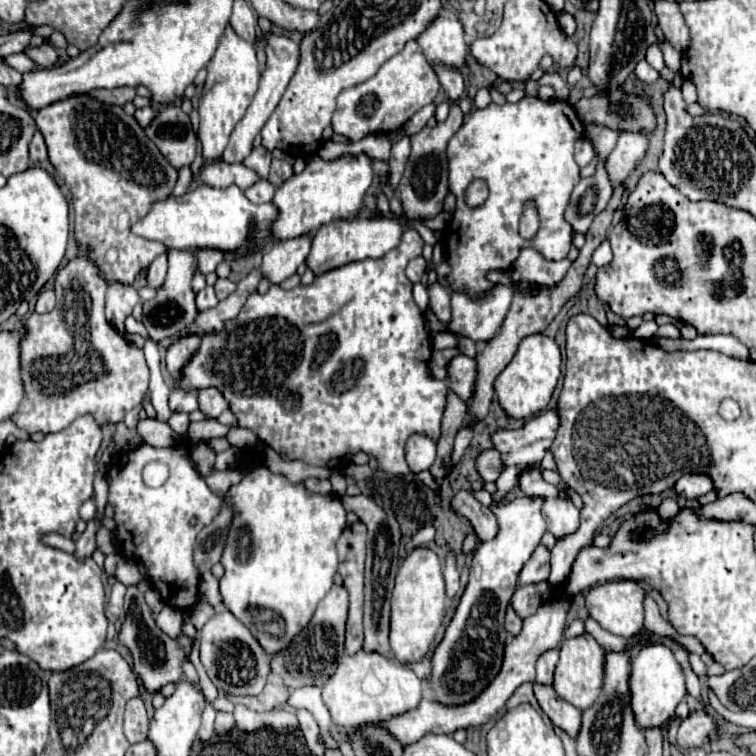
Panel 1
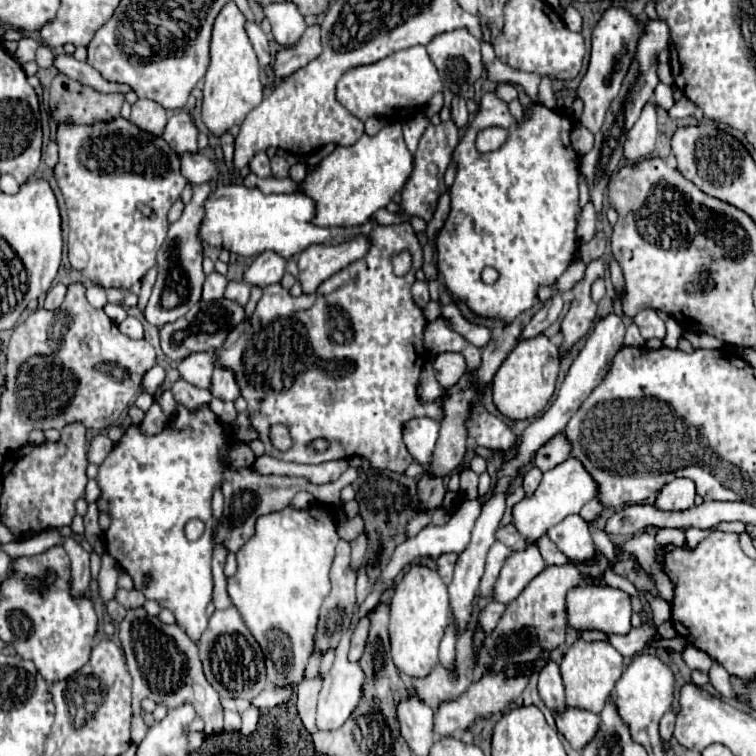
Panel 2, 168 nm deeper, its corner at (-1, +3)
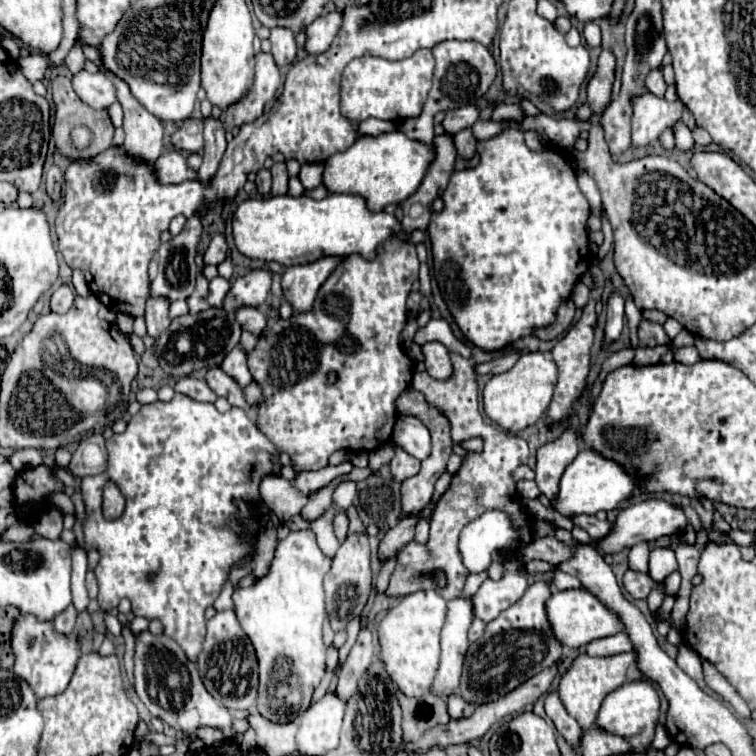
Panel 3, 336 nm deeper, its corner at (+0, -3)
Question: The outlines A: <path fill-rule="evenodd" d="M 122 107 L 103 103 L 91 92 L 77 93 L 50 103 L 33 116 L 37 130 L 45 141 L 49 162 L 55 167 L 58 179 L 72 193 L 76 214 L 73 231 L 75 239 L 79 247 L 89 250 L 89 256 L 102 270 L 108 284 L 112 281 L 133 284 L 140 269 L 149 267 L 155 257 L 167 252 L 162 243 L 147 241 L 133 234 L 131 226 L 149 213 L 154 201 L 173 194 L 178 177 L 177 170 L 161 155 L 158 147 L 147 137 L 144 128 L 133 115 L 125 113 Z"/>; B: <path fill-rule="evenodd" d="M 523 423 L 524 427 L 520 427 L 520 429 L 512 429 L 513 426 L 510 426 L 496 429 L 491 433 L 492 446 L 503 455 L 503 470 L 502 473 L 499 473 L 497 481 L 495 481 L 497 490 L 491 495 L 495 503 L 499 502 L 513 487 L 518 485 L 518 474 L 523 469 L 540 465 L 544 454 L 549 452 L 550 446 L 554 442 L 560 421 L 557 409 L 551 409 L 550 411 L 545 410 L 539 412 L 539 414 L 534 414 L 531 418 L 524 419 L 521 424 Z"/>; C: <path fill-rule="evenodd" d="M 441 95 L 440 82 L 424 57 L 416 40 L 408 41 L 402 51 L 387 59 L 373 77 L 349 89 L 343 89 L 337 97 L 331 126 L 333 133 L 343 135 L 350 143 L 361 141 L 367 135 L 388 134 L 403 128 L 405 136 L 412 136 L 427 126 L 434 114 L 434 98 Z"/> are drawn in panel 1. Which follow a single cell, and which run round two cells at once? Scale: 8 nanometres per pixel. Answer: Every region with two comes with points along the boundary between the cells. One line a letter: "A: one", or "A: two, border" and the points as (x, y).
A: one
B: one
C: two, border (428, 105), (420, 108), (403, 127)

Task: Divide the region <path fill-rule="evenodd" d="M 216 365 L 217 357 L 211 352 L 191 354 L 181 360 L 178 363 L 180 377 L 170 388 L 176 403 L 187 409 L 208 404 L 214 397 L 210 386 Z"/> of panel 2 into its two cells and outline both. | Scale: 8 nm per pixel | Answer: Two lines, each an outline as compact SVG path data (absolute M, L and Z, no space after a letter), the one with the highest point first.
M211 352L188 355L178 363L180 378L199 388L210 389L217 357Z
M180 377L174 382L170 390L176 403L180 403L187 409L195 409L199 405L208 404L214 397L210 389L199 388Z

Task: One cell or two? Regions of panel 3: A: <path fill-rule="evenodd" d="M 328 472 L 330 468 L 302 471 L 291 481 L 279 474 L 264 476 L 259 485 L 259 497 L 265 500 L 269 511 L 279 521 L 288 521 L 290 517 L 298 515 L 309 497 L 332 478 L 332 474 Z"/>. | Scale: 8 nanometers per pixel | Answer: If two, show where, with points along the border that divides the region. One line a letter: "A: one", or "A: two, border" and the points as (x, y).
A: two, border (291, 481), (302, 493), (306, 494), (309, 491), (315, 491)

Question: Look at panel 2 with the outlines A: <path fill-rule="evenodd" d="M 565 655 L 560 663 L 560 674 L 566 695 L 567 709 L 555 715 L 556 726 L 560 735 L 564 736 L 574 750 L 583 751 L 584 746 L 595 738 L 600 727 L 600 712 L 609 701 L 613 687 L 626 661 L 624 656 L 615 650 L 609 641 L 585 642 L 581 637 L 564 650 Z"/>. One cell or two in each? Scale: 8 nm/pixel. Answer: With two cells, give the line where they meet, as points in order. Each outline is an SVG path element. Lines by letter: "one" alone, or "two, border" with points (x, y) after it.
A: two, border (567, 707), (577, 707), (599, 714)

